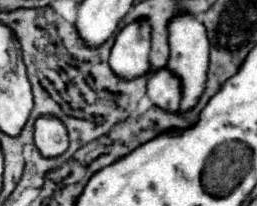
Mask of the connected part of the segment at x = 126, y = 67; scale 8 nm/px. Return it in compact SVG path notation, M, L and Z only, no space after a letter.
M132 22L120 30L110 54L110 68L122 80L134 80L152 74L150 54L150 26L146 22Z

